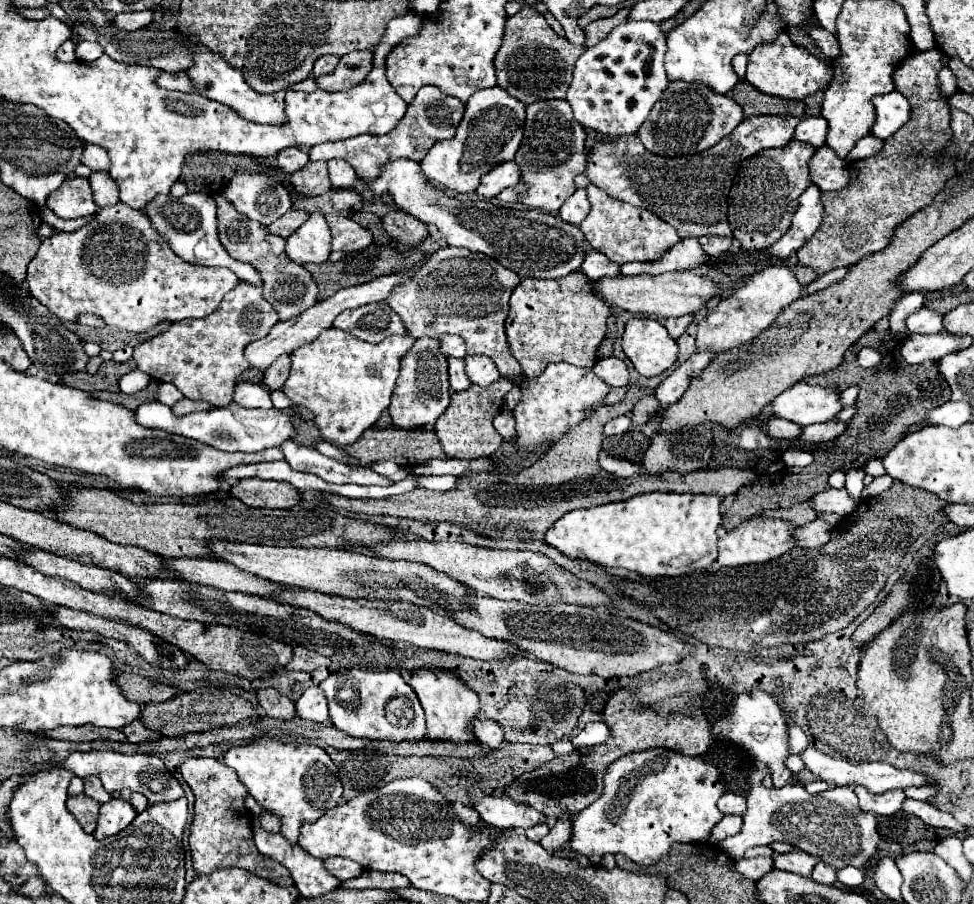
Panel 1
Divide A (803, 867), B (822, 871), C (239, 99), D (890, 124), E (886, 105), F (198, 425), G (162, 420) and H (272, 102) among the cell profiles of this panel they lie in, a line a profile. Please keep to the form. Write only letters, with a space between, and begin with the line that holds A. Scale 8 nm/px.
A
B
C H
D E
F G

